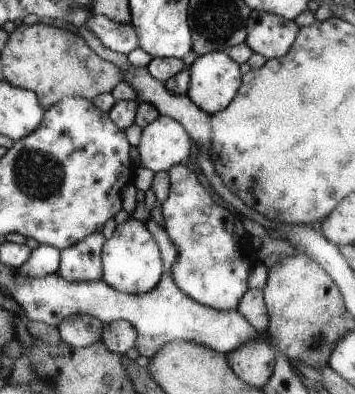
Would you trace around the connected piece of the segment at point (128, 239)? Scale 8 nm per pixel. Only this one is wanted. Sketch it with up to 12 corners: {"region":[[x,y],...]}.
{"region":[[139,220],[117,224],[102,276],[118,292],[158,287],[164,263]]}

